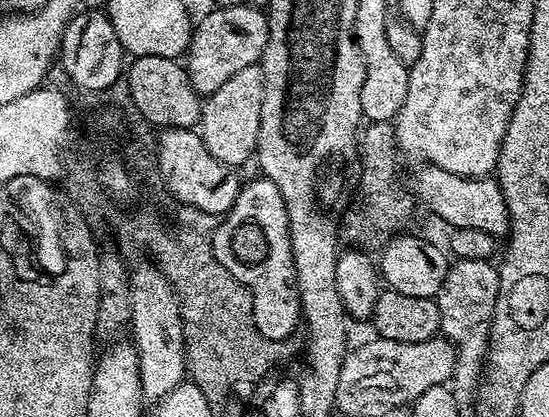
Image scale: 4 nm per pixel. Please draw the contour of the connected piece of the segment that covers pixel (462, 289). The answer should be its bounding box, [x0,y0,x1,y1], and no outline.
[435,259,500,392]

